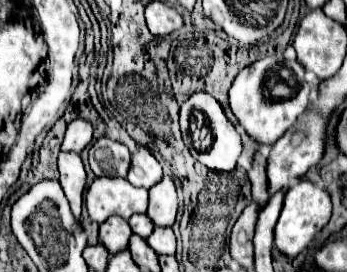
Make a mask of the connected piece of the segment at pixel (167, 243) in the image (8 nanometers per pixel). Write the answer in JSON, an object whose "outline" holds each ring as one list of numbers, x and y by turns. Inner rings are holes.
{"outline":[[156,227,146,241,156,251,156,255,174,255,176,253,176,237,170,227]]}

